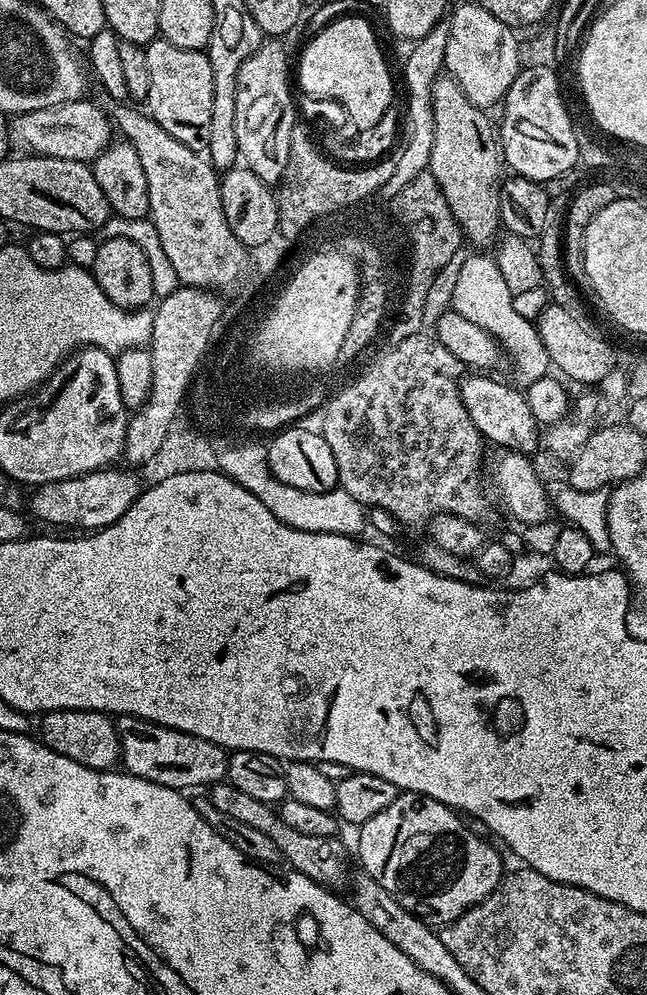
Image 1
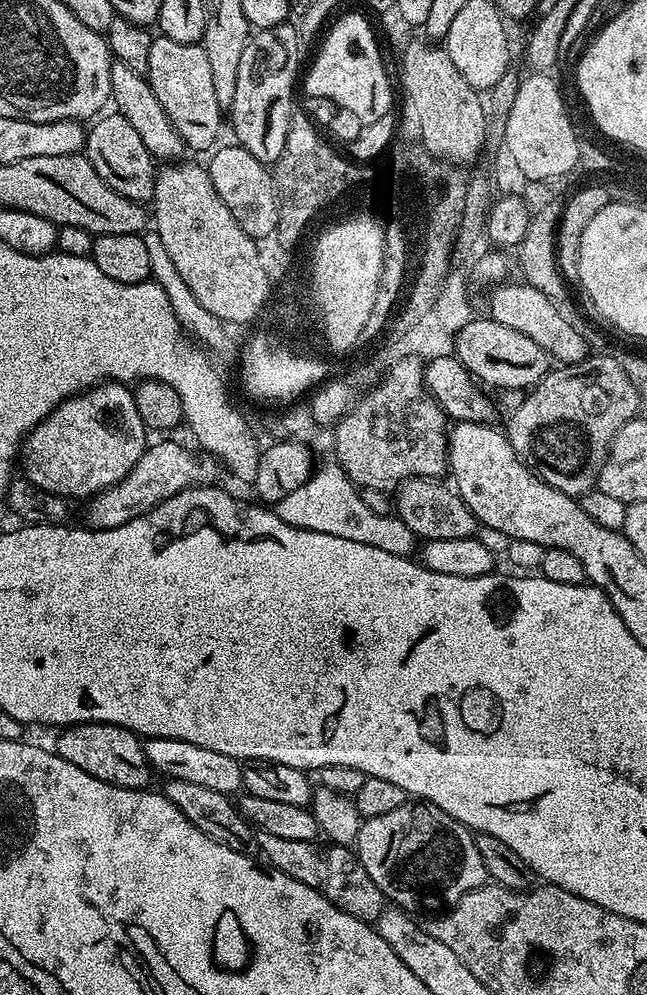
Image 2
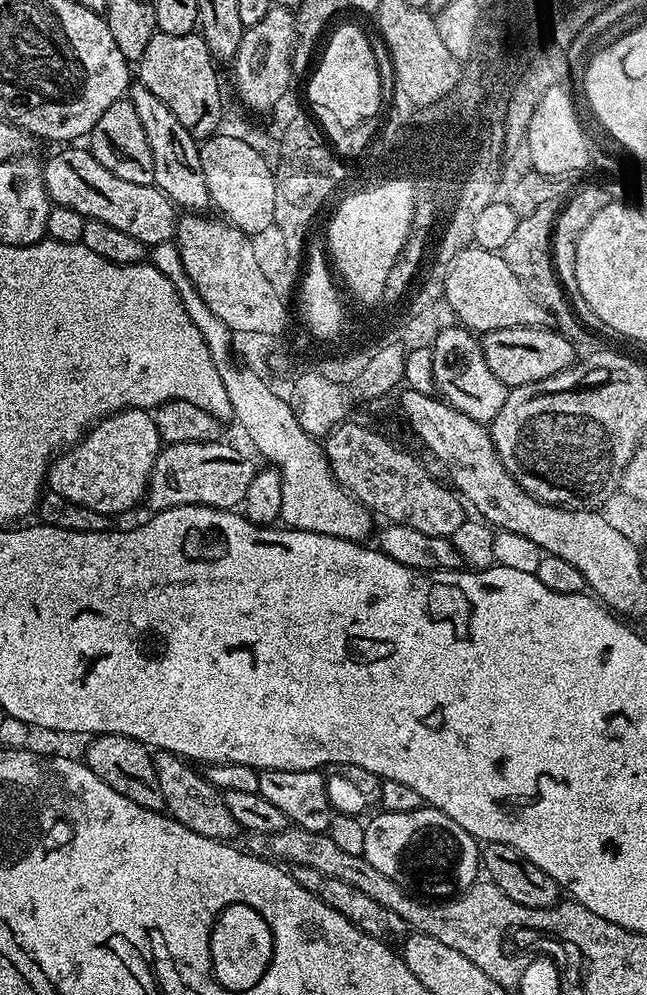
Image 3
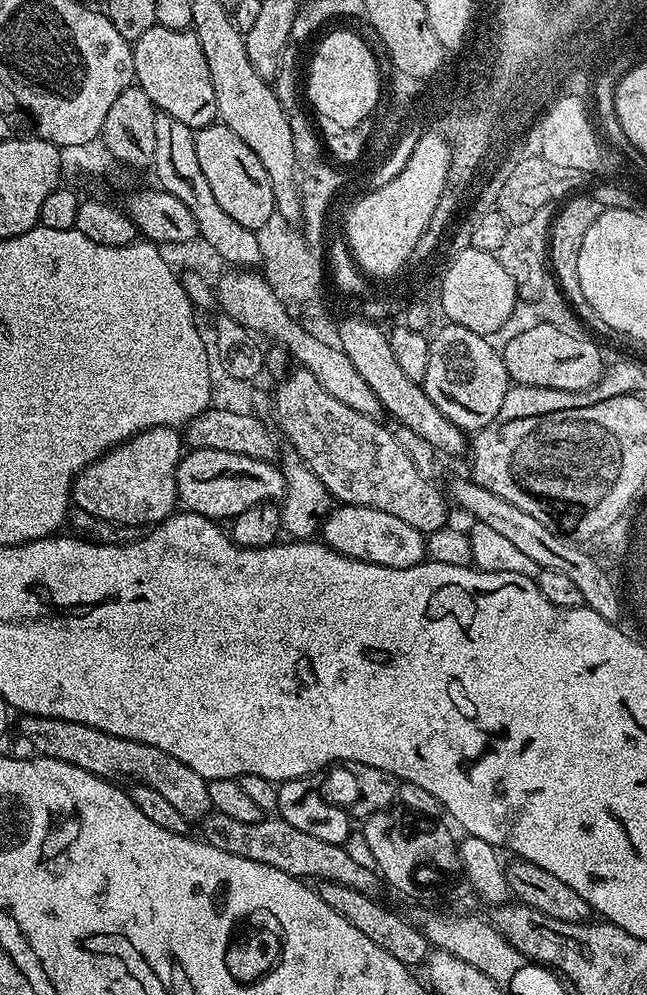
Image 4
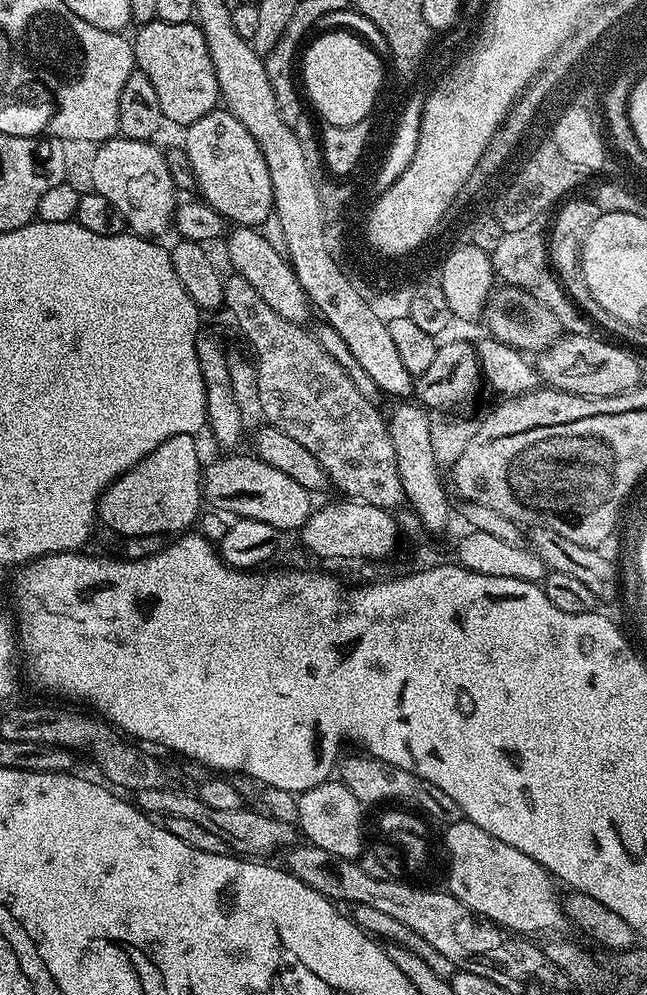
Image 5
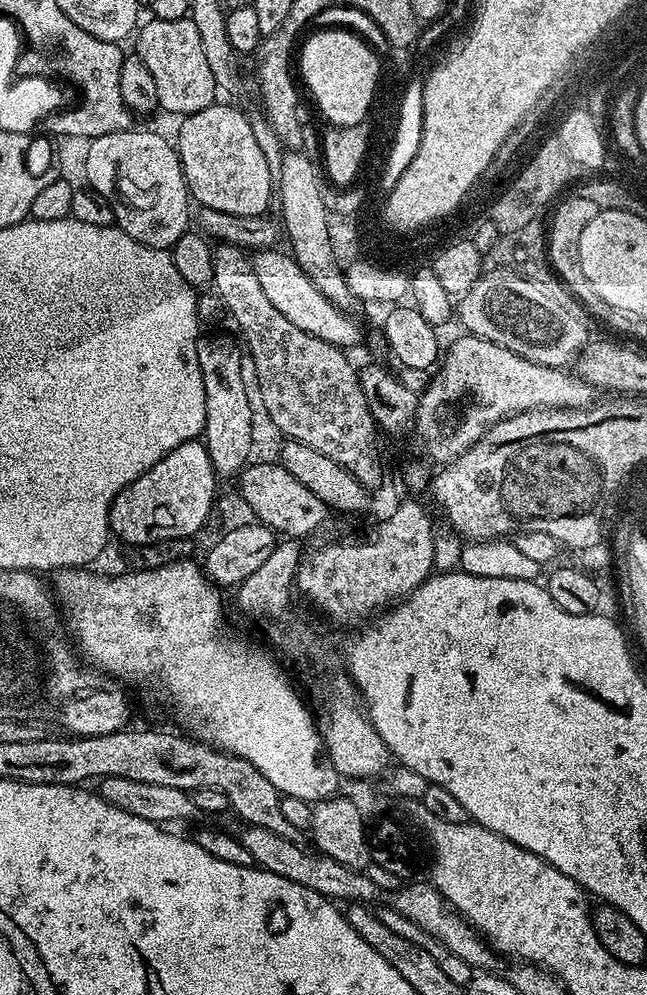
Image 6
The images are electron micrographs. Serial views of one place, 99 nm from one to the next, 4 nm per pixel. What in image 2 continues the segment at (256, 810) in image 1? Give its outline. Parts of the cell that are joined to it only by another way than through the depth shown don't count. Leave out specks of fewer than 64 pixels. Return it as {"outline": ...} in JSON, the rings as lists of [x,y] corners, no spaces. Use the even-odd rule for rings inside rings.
{"outline":[[[260,832],[258,836],[259,851],[268,855],[267,863],[271,867],[282,870],[282,874],[318,890],[330,903],[338,906],[338,910],[359,920],[375,922],[386,911],[386,897],[382,890],[374,886],[374,878],[366,874],[366,866],[362,866],[360,857],[351,847],[331,842],[323,843],[293,842],[265,832]]]}

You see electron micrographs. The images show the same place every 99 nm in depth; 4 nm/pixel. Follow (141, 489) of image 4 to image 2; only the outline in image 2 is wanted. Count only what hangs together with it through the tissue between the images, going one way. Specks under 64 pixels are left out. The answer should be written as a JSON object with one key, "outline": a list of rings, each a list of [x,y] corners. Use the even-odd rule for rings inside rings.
{"outline":[[[105,382],[63,400],[37,428],[24,437],[18,453],[19,467],[24,467],[22,476],[34,486],[65,498],[91,498],[122,482],[122,478],[126,478],[126,474],[134,470],[134,462],[142,458],[150,443],[149,429],[142,422],[142,414],[138,414],[138,406],[134,406],[132,393],[133,389],[127,383]]]}

